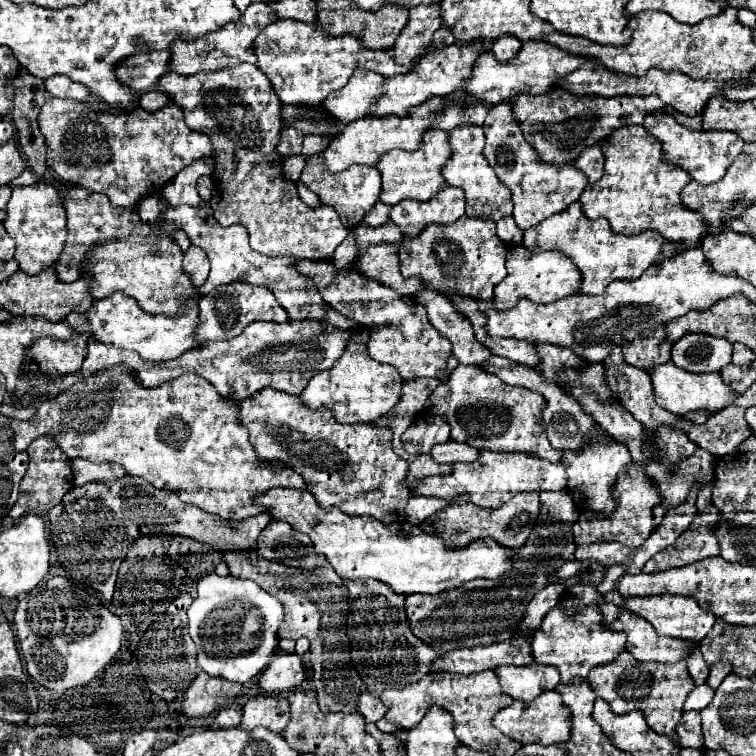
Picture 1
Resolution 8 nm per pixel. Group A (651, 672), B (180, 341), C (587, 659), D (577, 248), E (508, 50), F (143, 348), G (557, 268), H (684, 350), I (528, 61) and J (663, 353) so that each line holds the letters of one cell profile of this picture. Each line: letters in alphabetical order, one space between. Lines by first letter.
A
B F
C
D
E
G
H
I
J

